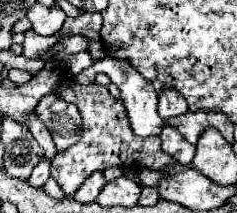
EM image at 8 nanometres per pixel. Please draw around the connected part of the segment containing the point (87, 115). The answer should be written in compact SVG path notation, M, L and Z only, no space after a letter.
M63 79L55 89L63 99L69 99L71 103L75 103L83 117L83 139L77 145L57 153L51 161L51 177L59 183L59 187L63 189L63 193L67 197L73 197L75 191L81 187L81 183L93 171L99 171L99 169L133 165L133 167L147 167L147 169L159 171L161 167L173 163L173 159L169 159L169 155L163 155L159 137L133 135L133 129L129 127L129 117L125 115L123 103L117 101L107 91L107 87L101 87L101 85L81 87L71 79Z

